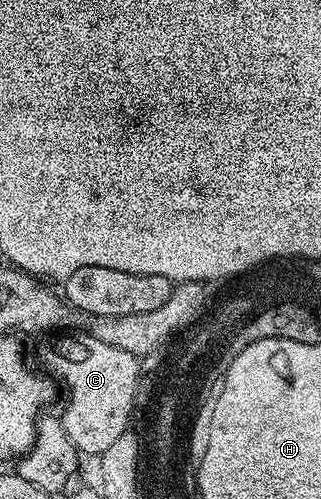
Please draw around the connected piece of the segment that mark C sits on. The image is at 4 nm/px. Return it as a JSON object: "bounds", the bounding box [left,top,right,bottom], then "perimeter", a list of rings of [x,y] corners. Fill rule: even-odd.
{"bounds":[49,333,139,453],"perimeter":[[[62,333],[54,343],[54,352],[50,355],[49,374],[66,390],[66,408],[60,411],[62,427],[72,441],[75,451],[80,453],[82,435],[90,435],[90,419],[124,419],[132,417],[134,410],[134,394],[138,391],[139,356],[124,353],[124,349],[115,349],[112,345],[104,345],[94,335],[85,333]]]}

